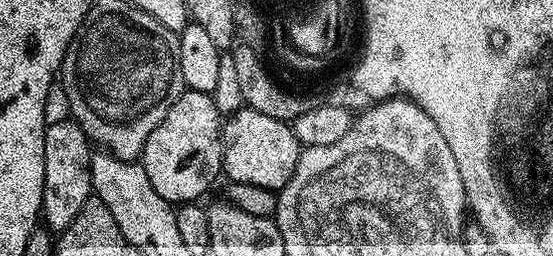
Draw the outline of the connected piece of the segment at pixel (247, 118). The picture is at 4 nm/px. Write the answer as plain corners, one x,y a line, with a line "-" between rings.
241,108
223,123
222,141
224,144
224,161
222,170
233,182
242,184
258,184
258,188
270,188
279,191
294,176
294,168
298,168
301,144
294,136
291,125
282,120
274,120
274,116
266,116
257,110

